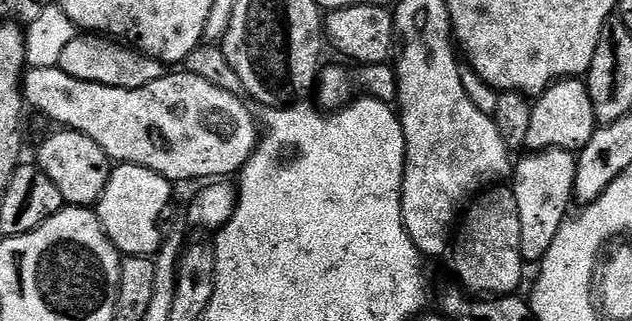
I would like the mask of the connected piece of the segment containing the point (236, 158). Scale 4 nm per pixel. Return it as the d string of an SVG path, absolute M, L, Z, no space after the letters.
M59 67L29 68L23 76L23 99L30 109L38 108L62 129L87 134L91 142L99 142L110 161L155 170L155 174L171 182L205 182L210 178L229 178L232 172L233 175L240 173L250 156L257 151L259 120L253 117L252 110L239 97L237 92L228 92L188 70L170 71L167 76L138 89L109 88L107 85L79 81Z

